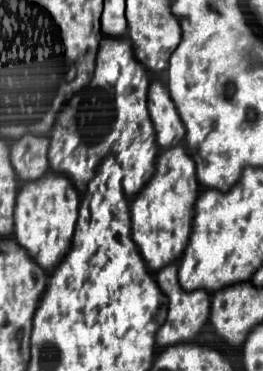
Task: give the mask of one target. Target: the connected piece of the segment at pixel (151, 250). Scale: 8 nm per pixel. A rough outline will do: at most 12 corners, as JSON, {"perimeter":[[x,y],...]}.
{"perimeter":[[182,146],[162,150],[132,200],[150,272],[188,246],[200,194]]}

